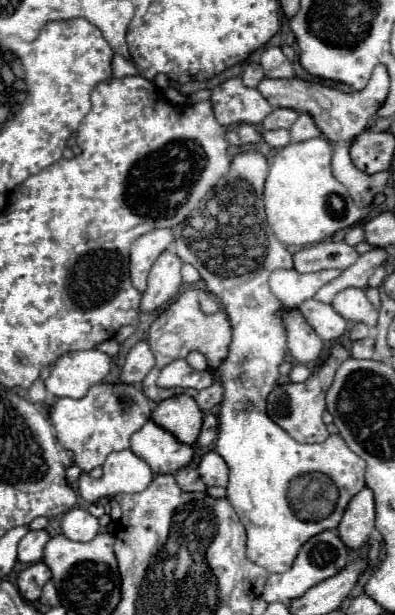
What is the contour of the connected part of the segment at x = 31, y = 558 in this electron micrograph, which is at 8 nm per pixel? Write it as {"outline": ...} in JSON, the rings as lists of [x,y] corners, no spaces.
{"outline":[[[46,530],[28,532],[18,544],[18,560],[24,562],[24,564],[38,562],[42,558],[46,542],[48,542],[48,532]]]}

